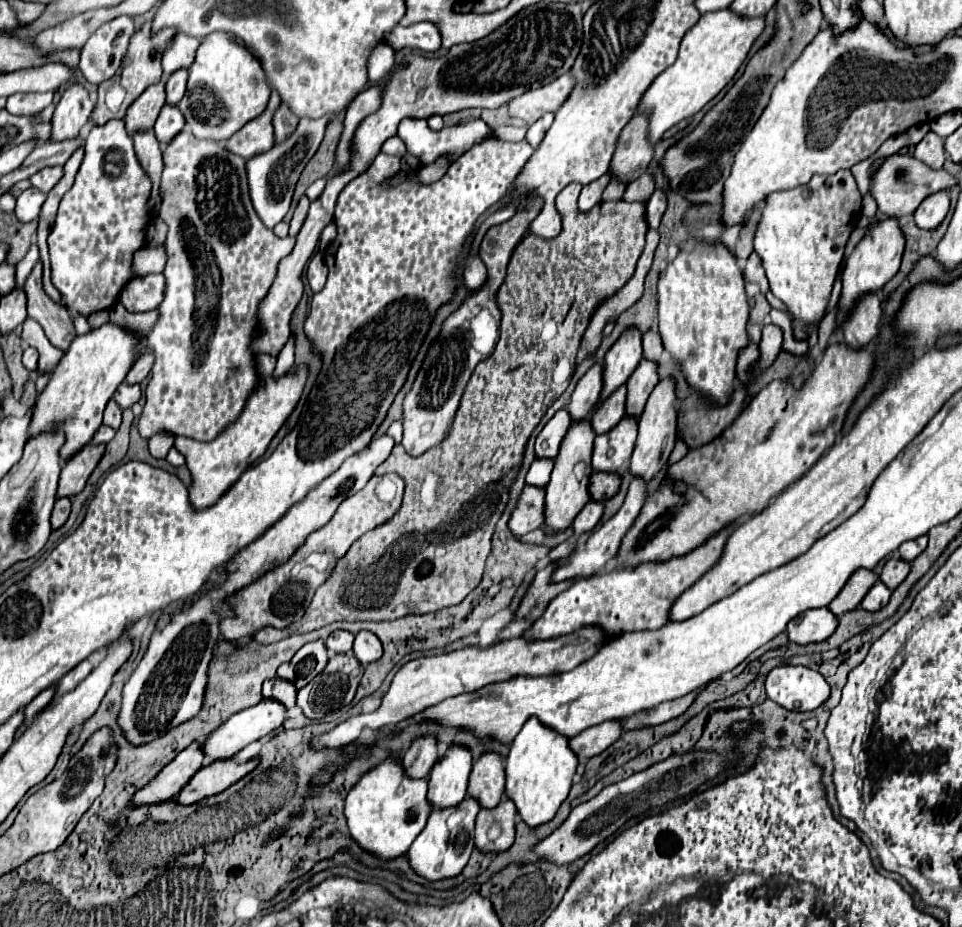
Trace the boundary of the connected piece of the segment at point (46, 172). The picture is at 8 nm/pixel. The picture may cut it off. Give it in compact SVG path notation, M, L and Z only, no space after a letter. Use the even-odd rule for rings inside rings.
M56 165L56 167L44 167L44 169L40 169L38 173L34 173L30 177L32 185L36 189L40 189L42 193L48 193L60 179L62 179L62 167L60 165Z

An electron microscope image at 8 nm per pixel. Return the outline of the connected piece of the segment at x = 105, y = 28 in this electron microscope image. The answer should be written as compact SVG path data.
M122 15L102 25L82 47L80 73L88 83L102 83L114 77L120 61L128 49L128 41L134 33L130 17Z

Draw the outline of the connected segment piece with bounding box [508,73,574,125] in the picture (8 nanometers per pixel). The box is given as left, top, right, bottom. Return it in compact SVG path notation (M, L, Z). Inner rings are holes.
M562 75L550 85L544 85L540 89L528 91L526 95L520 95L508 103L510 115L524 119L528 125L532 125L536 119L540 119L544 113L556 113L558 107L568 99L570 91L574 89L574 75Z

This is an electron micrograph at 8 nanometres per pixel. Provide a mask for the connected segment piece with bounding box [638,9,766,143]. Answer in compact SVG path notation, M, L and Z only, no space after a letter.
M730 9L704 13L700 21L684 35L678 59L672 67L660 73L650 89L644 93L638 113L650 111L650 141L660 137L688 115L698 113L708 101L712 101L736 75L744 63L750 47L762 35L766 23L764 17L740 17Z

